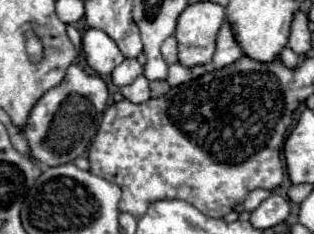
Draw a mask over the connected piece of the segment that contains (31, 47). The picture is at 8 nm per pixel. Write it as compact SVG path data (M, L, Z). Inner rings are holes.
M26 34L26 38L28 38L26 50L30 54L30 60L40 62L42 60L42 42L38 42L38 38L34 38L34 34Z

